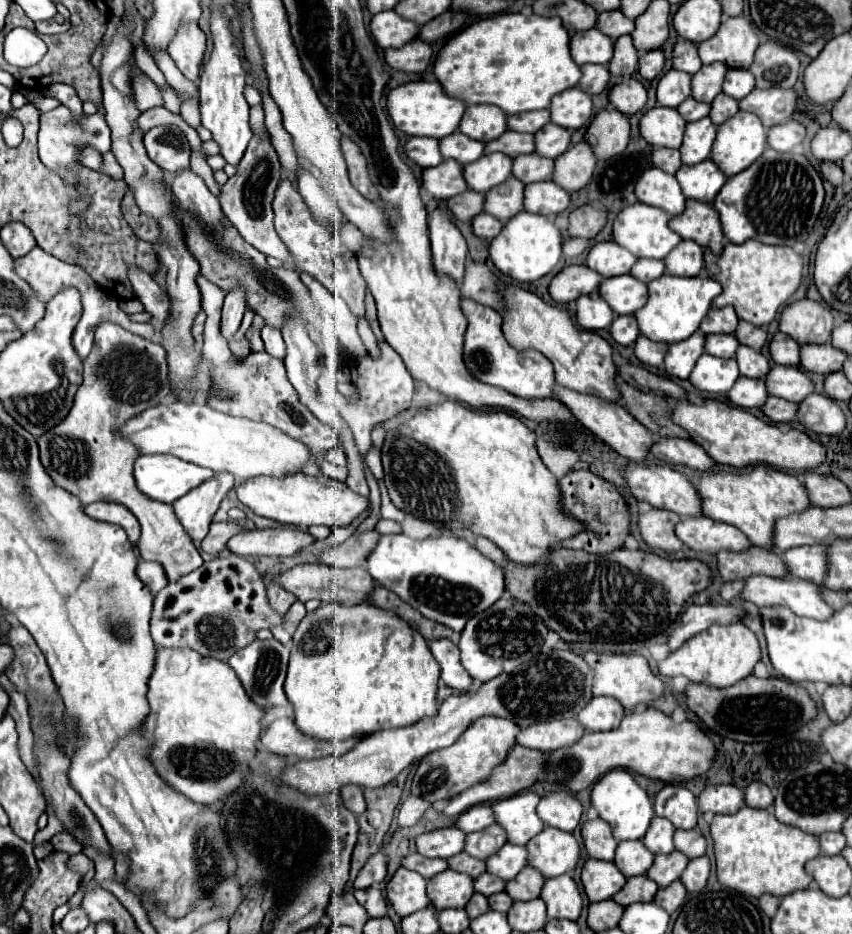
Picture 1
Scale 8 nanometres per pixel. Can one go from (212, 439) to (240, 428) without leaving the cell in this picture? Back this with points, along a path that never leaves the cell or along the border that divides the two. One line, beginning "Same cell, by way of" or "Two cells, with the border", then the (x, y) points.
Same cell, by way of (226, 439)

